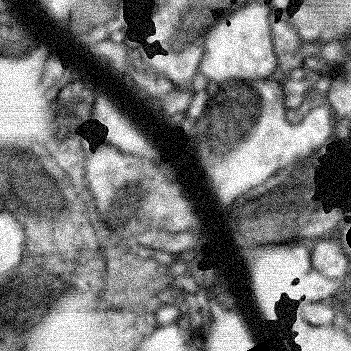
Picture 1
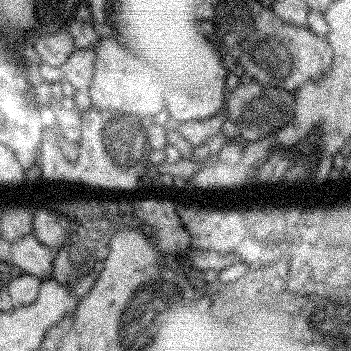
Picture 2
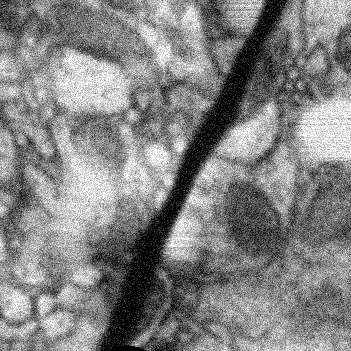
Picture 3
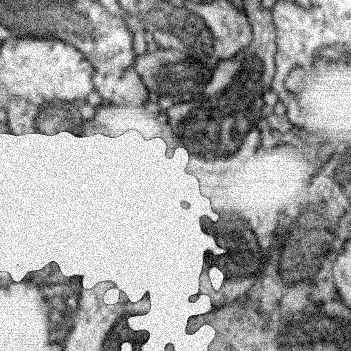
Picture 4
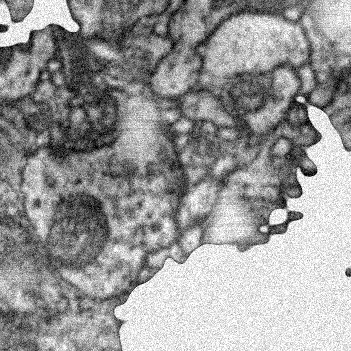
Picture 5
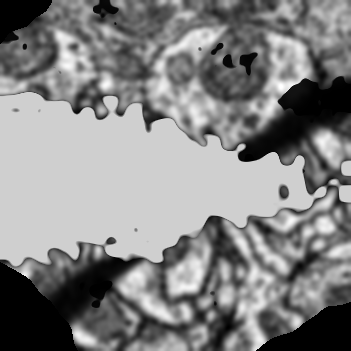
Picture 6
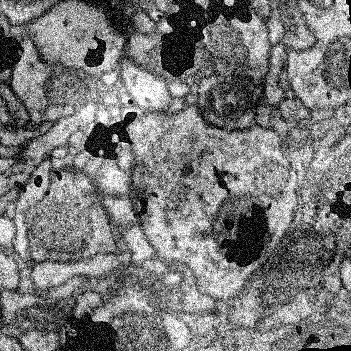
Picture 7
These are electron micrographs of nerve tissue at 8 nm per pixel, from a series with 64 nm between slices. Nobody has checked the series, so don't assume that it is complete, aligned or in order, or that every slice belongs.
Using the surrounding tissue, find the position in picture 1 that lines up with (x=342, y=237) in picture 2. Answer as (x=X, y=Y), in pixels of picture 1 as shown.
(x=47, y=219)

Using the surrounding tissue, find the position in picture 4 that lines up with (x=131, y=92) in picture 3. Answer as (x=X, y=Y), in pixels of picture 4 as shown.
(x=88, y=75)

